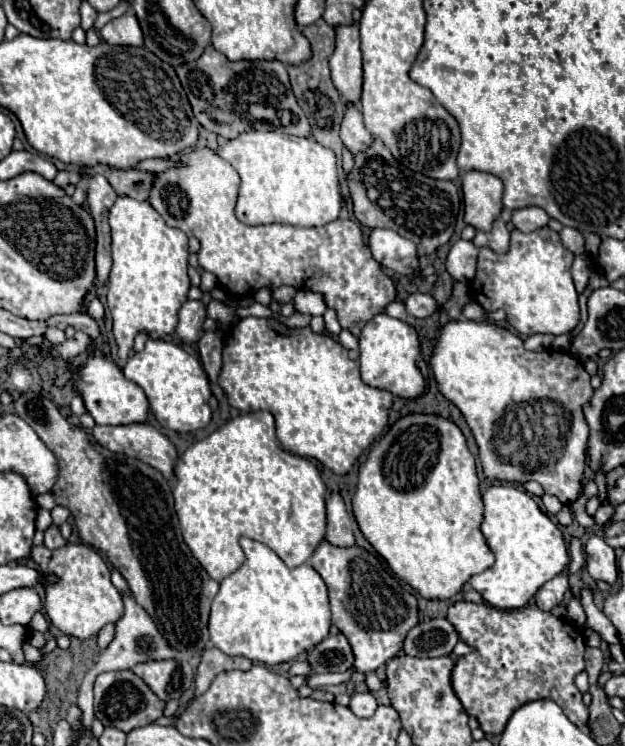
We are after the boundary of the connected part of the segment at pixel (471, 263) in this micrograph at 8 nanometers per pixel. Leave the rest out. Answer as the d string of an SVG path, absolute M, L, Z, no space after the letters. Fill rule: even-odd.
M458 240L448 254L446 260L446 270L450 272L450 276L458 282L472 282L474 274L476 274L476 258L478 258L478 248L468 242L468 240Z

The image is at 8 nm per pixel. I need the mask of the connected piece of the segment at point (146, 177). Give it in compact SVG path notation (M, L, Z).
M112 170L108 174L108 182L118 194L126 194L136 200L148 200L152 180L154 174L138 172L138 170Z

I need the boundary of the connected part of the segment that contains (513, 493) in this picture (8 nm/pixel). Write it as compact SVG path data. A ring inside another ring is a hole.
M496 484L490 486L482 494L484 502L484 518L482 518L482 534L494 552L494 564L472 576L470 586L484 598L484 602L492 608L514 610L522 608L530 602L530 598L538 592L538 588L558 576L570 562L568 550L558 526L540 510L536 500L518 490L516 486Z

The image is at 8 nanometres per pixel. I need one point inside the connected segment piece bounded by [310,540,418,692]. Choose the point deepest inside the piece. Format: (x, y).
(368, 606)

